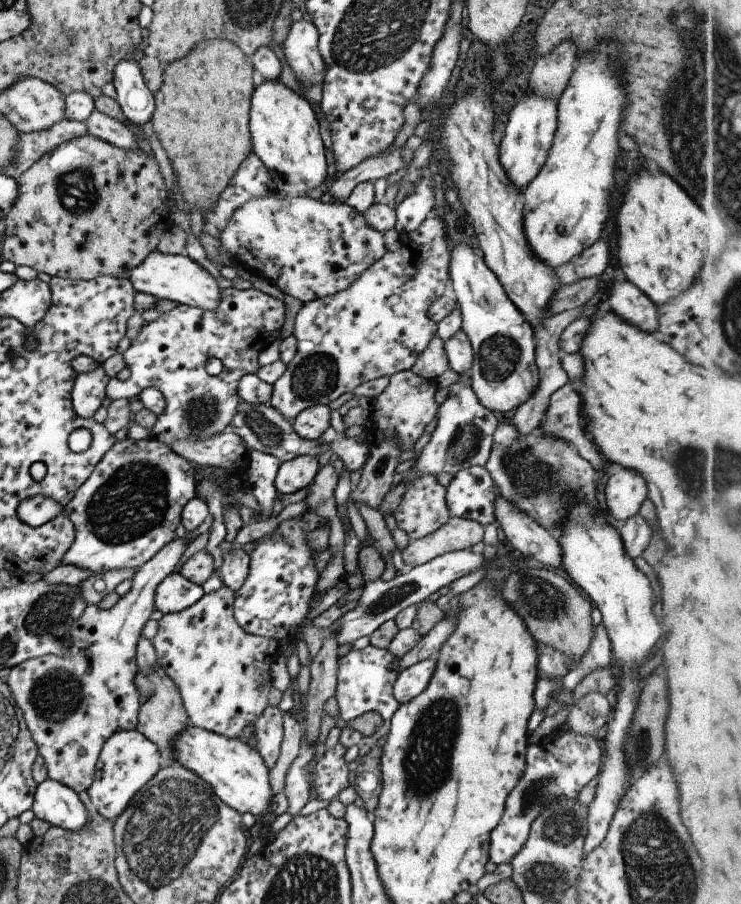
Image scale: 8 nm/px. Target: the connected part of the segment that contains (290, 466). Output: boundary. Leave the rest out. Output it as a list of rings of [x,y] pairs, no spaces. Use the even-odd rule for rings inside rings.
[[[299,455],[283,461],[277,469],[273,486],[277,492],[289,494],[307,487],[318,471],[317,460],[313,456]]]

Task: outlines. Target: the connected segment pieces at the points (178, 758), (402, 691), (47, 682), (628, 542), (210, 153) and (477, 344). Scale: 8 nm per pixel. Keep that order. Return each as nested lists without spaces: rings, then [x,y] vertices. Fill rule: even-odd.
[[[190,723],[175,736],[173,760],[187,770],[205,780],[223,804],[237,810],[241,815],[250,812],[253,816],[263,816],[271,803],[268,770],[261,756],[239,738],[229,738]]]
[[[436,655],[421,660],[409,668],[405,668],[397,673],[397,678],[393,680],[391,686],[391,694],[399,704],[405,704],[417,694],[421,694],[421,690],[425,690],[427,682],[431,680],[431,674],[435,670]]]
[[[185,532],[185,535],[181,537],[175,536],[173,540],[169,540],[157,554],[154,554],[147,562],[144,562],[135,572],[135,576],[131,579],[131,587],[129,590],[119,597],[119,600],[111,606],[111,608],[103,609],[97,608],[95,605],[86,605],[83,614],[77,618],[77,622],[73,624],[73,628],[70,631],[69,646],[67,652],[61,654],[61,656],[55,656],[54,654],[46,654],[37,658],[27,659],[17,664],[13,668],[9,669],[9,674],[5,678],[5,684],[8,687],[9,693],[12,695],[11,701],[15,703],[19,709],[21,709],[23,720],[26,727],[31,733],[31,738],[37,747],[37,752],[45,764],[47,770],[47,777],[53,779],[61,784],[71,788],[73,792],[77,794],[83,790],[87,790],[92,783],[93,775],[95,772],[95,764],[97,762],[101,746],[103,742],[117,730],[133,730],[135,728],[135,722],[137,718],[137,710],[139,710],[139,695],[137,694],[137,688],[133,684],[133,678],[135,678],[135,672],[138,672],[136,664],[136,652],[135,647],[137,640],[141,635],[141,631],[145,622],[149,618],[151,612],[154,609],[153,594],[155,594],[155,586],[165,578],[169,573],[173,572],[173,568],[177,564],[181,554],[185,551],[189,543],[191,542],[192,532]]]
[[[637,513],[635,516],[627,518],[618,532],[621,537],[621,544],[623,544],[623,550],[631,560],[643,554],[643,550],[649,546],[651,528],[649,528],[647,520],[641,517],[641,514]]]
[[[213,40],[201,42],[201,46],[197,46],[189,56],[171,62],[167,68],[165,65],[162,67],[163,84],[152,94],[154,108],[150,122],[170,162],[183,202],[189,209],[197,208],[203,213],[217,202],[221,190],[227,186],[239,164],[245,160],[249,152],[252,152],[247,128],[249,98],[254,89],[251,80],[252,65],[245,64],[241,50],[233,46],[233,42]]]
[[[457,244],[449,253],[448,278],[451,280],[451,286],[459,308],[460,330],[469,340],[473,353],[468,371],[471,390],[479,404],[490,411],[499,410],[511,413],[513,409],[515,410],[531,398],[539,380],[535,364],[535,343],[532,327],[529,328],[530,323],[507,298],[497,277],[485,266],[485,261],[479,256],[475,256],[475,252],[467,244]]]

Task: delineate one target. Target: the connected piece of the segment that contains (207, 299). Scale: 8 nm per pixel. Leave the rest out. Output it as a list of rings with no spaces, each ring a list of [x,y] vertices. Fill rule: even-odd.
[[[157,250],[147,254],[141,264],[133,267],[126,277],[137,293],[145,293],[157,300],[163,298],[163,300],[171,300],[179,305],[193,306],[201,310],[215,310],[220,297],[226,293],[217,286],[211,274],[186,255],[165,254]]]

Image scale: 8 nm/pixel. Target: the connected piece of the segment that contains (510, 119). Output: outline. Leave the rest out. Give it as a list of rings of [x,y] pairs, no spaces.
[[[525,91],[521,98],[515,100],[509,116],[502,116],[499,162],[509,174],[509,180],[517,184],[517,190],[524,189],[537,176],[541,164],[545,162],[557,124],[556,110],[557,100]]]

